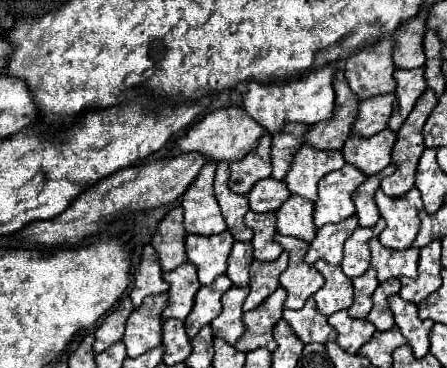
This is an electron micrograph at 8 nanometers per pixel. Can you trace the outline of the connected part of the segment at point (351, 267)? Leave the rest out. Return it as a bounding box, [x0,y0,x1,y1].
[341,218,385,278]

